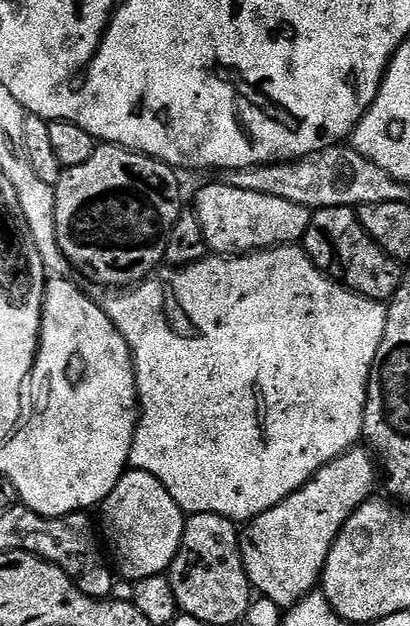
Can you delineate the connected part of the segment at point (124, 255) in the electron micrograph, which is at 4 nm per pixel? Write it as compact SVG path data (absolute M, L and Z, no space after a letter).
M116 143L95 146L84 165L67 167L54 186L56 237L71 268L110 289L129 289L163 266L168 233L182 216L179 172Z

